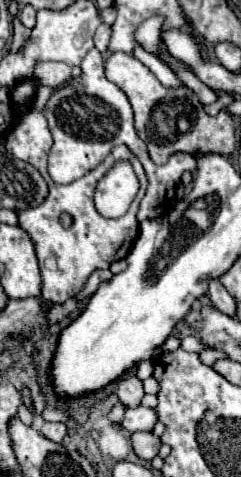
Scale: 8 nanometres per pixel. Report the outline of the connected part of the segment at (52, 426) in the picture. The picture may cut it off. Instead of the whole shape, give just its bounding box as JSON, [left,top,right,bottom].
[40,423,66,443]

